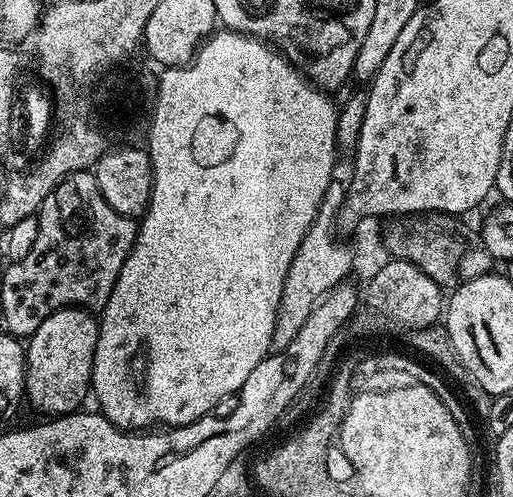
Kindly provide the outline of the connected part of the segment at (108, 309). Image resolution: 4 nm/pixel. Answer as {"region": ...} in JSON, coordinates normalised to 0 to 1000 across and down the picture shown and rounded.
{"region":[[[425,60],[394,82],[386,103],[378,107],[378,119],[372,121],[368,129],[355,129],[349,137],[326,137],[314,149],[318,153],[308,161],[308,187],[300,193],[300,219],[296,219],[294,225],[290,219],[288,225],[292,268],[287,270],[285,284],[281,284],[283,296],[292,308],[292,340],[300,352],[296,382],[292,384],[292,404],[288,406],[283,427],[279,427],[273,437],[269,469],[261,481],[261,493],[250,511],[250,519],[242,527],[242,535],[234,535],[234,551],[218,575],[218,592],[211,600],[211,608],[205,616],[195,622],[187,712],[183,714],[183,732],[175,738],[179,797],[181,803],[183,797],[191,803],[193,815],[189,813],[189,819],[201,837],[207,837],[222,855],[240,865],[285,865],[294,857],[370,853],[378,845],[388,845],[392,837],[411,835],[421,817],[421,809],[429,809],[429,801],[437,801],[437,793],[466,789],[476,777],[476,769],[483,769],[483,753],[491,753],[491,744],[499,744],[499,736],[507,736],[507,728],[513,720],[526,714],[530,706],[526,688],[538,660],[538,632],[546,616],[546,592],[554,584],[554,559],[561,559],[561,535],[569,527],[569,519],[577,519],[577,503],[585,495],[585,487],[593,487],[593,471],[608,455],[608,447],[624,423],[624,406],[632,398],[632,390],[639,382],[645,362],[653,360],[651,320],[655,320],[659,308],[663,308],[663,296],[657,286],[661,211],[657,207],[649,209],[649,205],[635,195],[641,191],[637,191],[630,179],[612,175],[589,147],[579,145],[579,141],[561,127],[558,115],[552,113],[540,97],[520,89],[515,80],[503,80],[495,72],[480,72],[474,64]]]}

